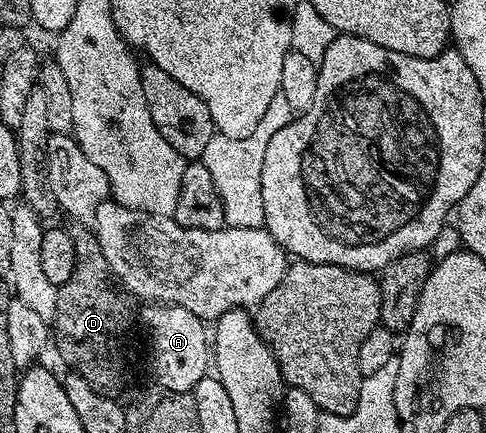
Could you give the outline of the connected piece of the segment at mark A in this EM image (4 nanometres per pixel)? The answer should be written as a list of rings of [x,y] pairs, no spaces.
[[[149,303],[142,308],[138,318],[146,330],[148,366],[156,384],[164,390],[191,393],[210,368],[210,342],[206,340],[204,320],[176,305]]]

